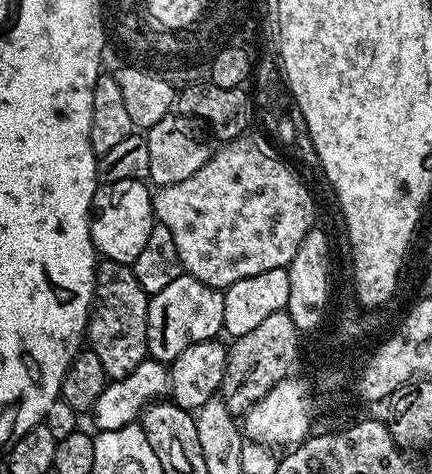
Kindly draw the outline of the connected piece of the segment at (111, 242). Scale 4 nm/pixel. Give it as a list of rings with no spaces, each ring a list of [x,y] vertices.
[[[131,179],[102,184],[93,196],[93,209],[95,212],[89,218],[89,230],[94,249],[104,260],[132,265],[135,259],[139,259],[155,224],[150,186],[145,181]]]

